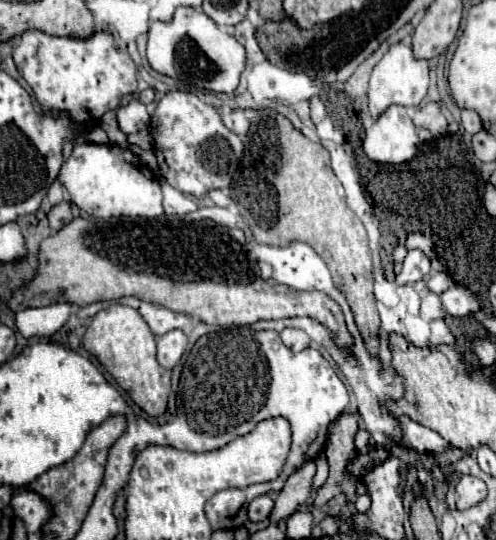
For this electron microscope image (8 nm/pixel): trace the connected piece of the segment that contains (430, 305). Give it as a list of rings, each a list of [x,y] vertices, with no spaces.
[[[425,293],[423,295],[423,299],[421,299],[421,317],[425,321],[437,319],[437,317],[441,317],[441,319],[447,317],[445,311],[441,309],[441,301],[439,301],[439,297],[435,293]]]

